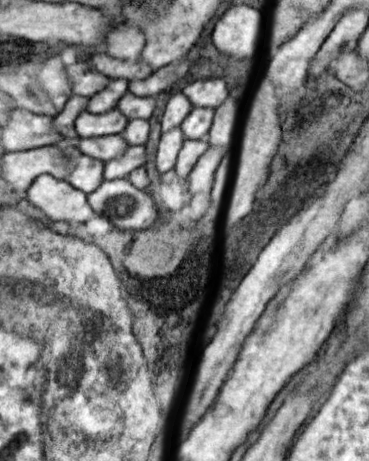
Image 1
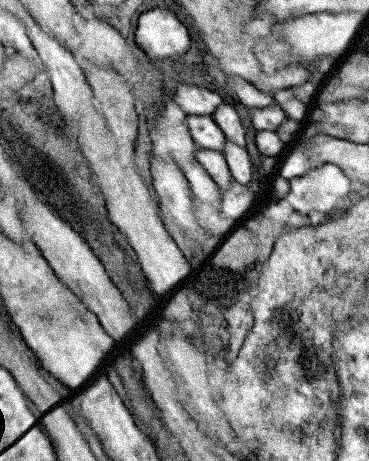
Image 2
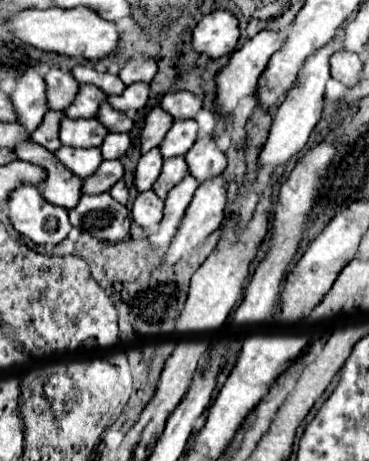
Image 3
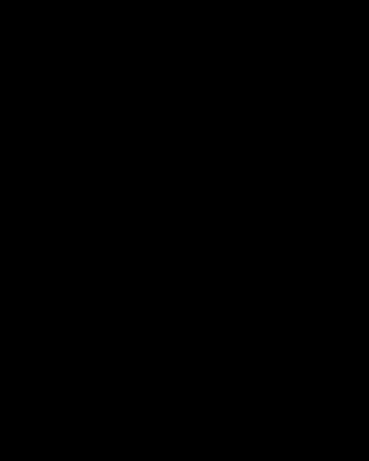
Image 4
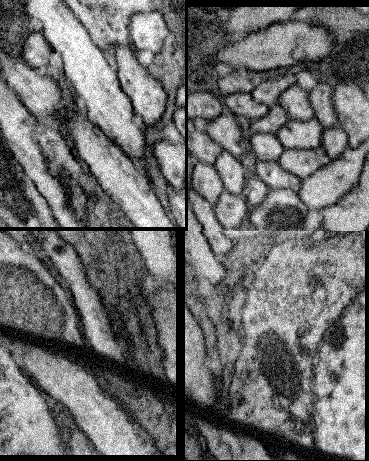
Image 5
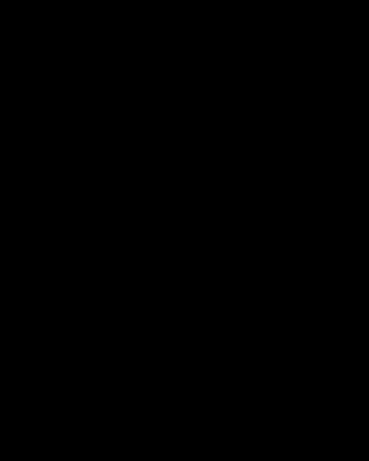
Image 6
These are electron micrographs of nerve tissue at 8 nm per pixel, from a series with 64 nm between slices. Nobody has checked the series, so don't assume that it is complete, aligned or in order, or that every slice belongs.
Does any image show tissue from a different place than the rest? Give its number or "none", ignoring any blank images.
none

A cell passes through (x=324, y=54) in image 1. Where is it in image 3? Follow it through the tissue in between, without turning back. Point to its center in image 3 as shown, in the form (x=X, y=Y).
(x=361, y=36)

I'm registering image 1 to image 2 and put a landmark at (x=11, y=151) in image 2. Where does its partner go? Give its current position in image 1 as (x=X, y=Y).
(x=353, y=144)

